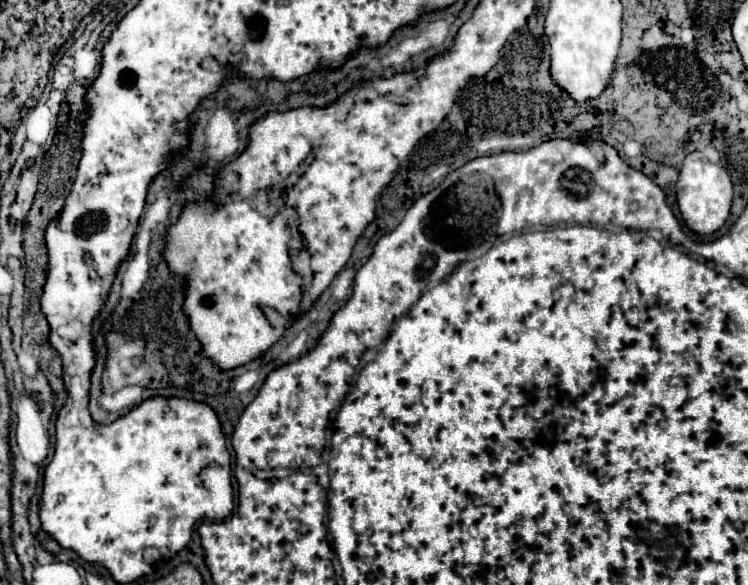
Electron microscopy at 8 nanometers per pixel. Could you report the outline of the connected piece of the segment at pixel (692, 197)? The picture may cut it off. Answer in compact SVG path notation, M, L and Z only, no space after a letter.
M700 151L690 153L680 169L680 177L676 183L676 197L678 197L678 209L682 213L684 223L698 235L710 235L718 231L730 215L730 205L732 205L730 175L726 173L724 167L710 163Z

